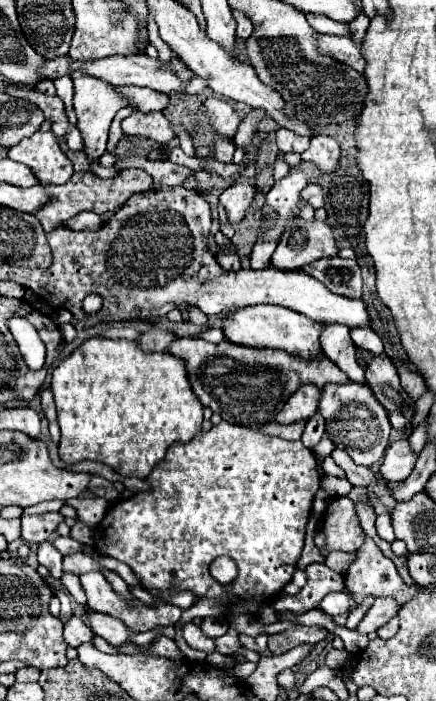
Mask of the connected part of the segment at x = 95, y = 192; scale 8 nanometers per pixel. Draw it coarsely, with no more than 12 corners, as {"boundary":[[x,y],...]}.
{"boundary":[[144,170],[104,180],[74,172],[46,184],[48,202],[32,214],[52,232],[78,212],[116,212],[130,196],[152,190]]}

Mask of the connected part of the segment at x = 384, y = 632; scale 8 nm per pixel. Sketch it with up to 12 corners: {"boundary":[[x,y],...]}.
{"boundary":[[392,618],[378,630],[378,636],[388,640],[398,634],[398,618]]}

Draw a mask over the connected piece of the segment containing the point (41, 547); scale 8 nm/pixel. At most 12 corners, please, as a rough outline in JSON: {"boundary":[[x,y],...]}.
{"boundary":[[52,542],[38,544],[38,562],[62,576],[62,554]]}

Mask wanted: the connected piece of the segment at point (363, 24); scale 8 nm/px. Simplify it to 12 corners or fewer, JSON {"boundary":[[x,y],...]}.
{"boundary":[[362,12],[350,22],[352,38],[364,40],[368,20]]}

